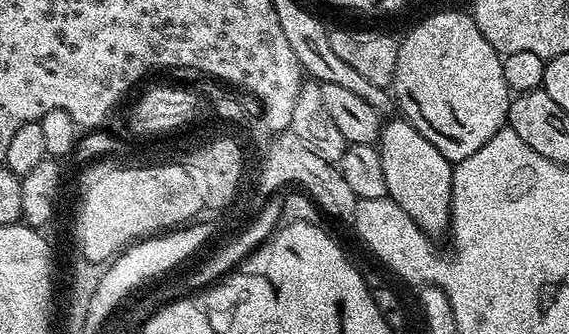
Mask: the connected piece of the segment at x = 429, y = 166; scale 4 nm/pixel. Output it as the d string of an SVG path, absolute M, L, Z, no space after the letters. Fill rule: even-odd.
M404 119L386 120L381 126L381 162L387 179L387 196L399 205L428 235L444 234L452 215L452 175L454 162L439 155L439 147L423 139Z

